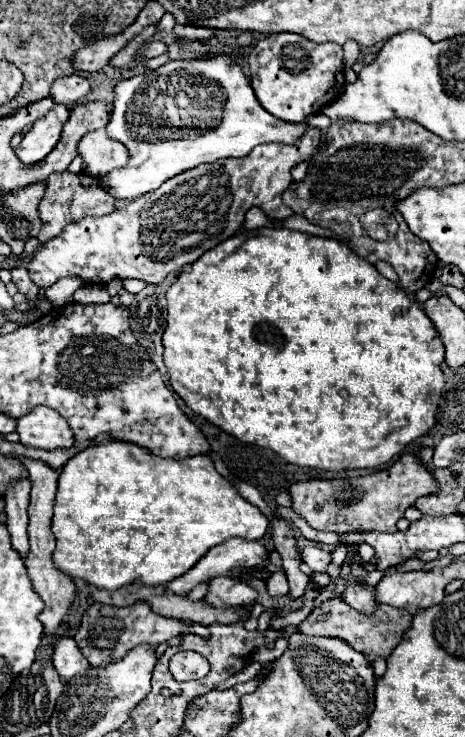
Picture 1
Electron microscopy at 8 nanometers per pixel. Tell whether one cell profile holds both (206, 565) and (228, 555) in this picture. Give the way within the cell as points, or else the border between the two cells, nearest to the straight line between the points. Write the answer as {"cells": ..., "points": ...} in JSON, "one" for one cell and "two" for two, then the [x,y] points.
{"cells":"one","points":[[217,562]]}

